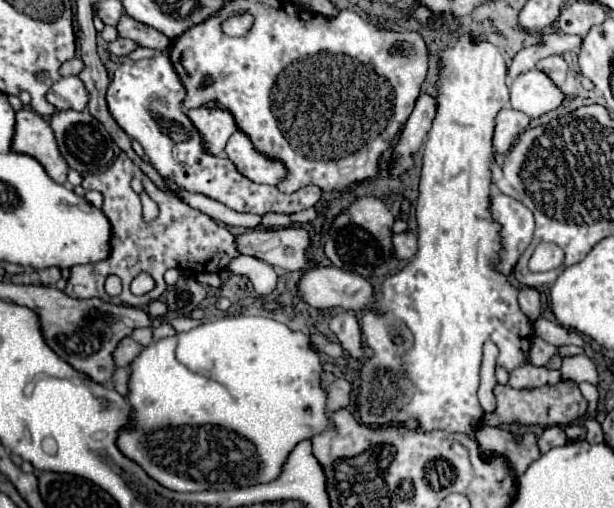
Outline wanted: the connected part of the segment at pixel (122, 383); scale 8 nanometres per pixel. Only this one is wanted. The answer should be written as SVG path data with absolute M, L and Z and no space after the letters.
M120 367L116 373L114 373L114 389L120 393L120 395L128 395L128 377L130 377L130 371L126 367Z

